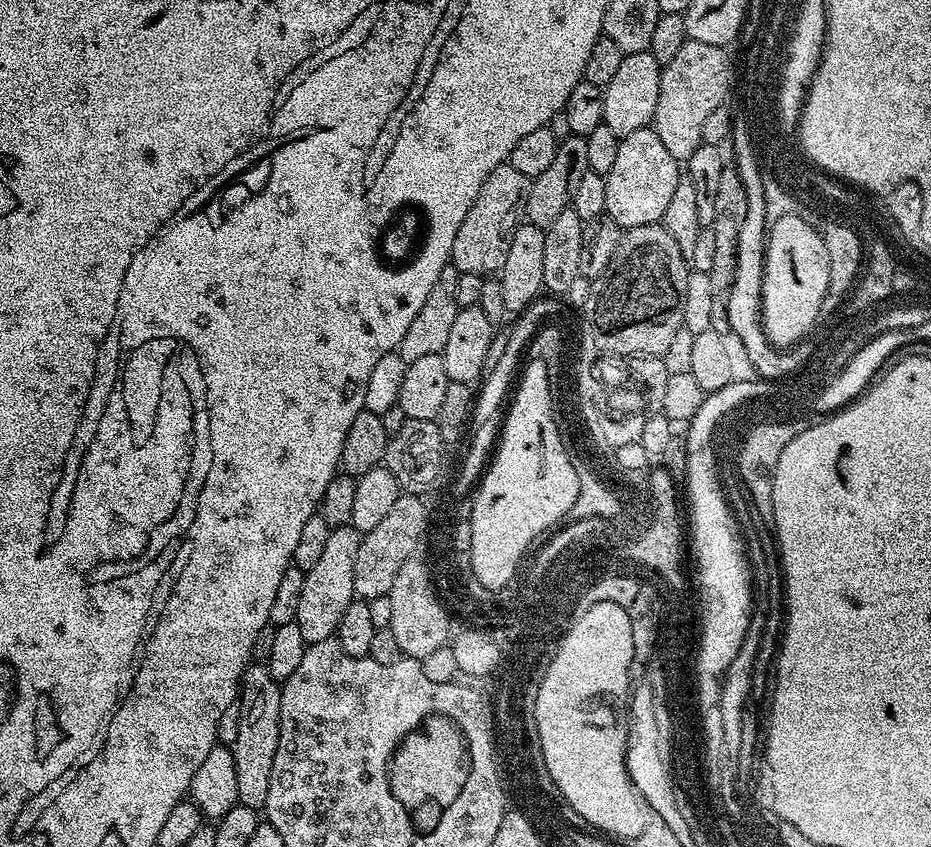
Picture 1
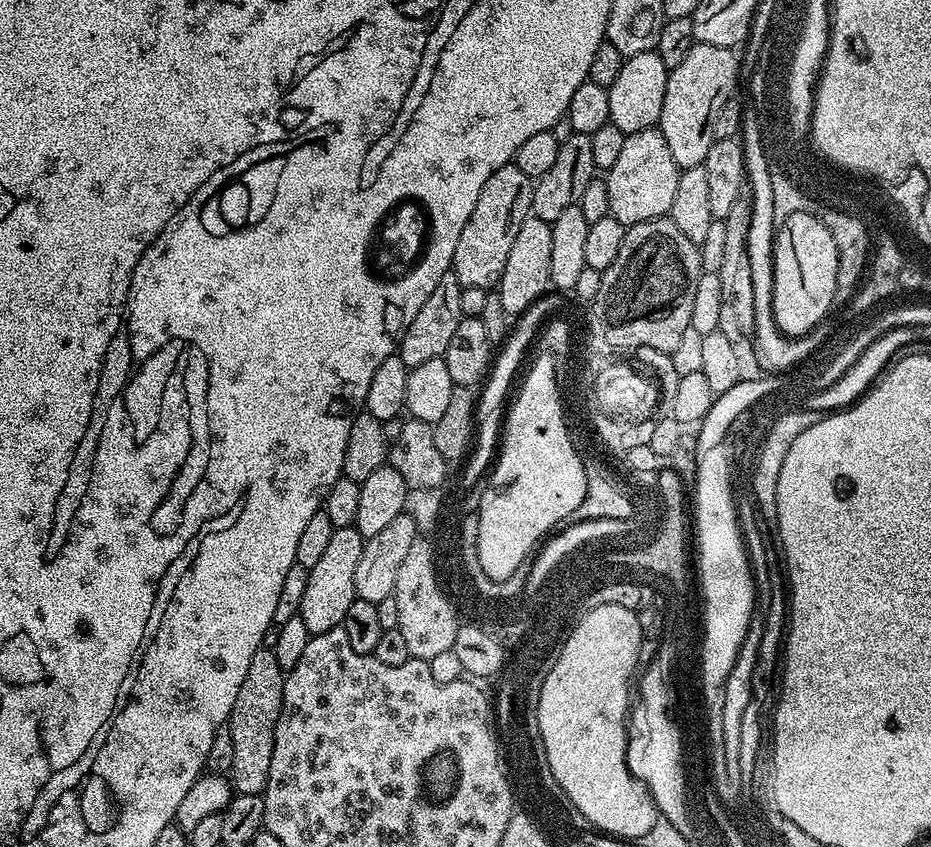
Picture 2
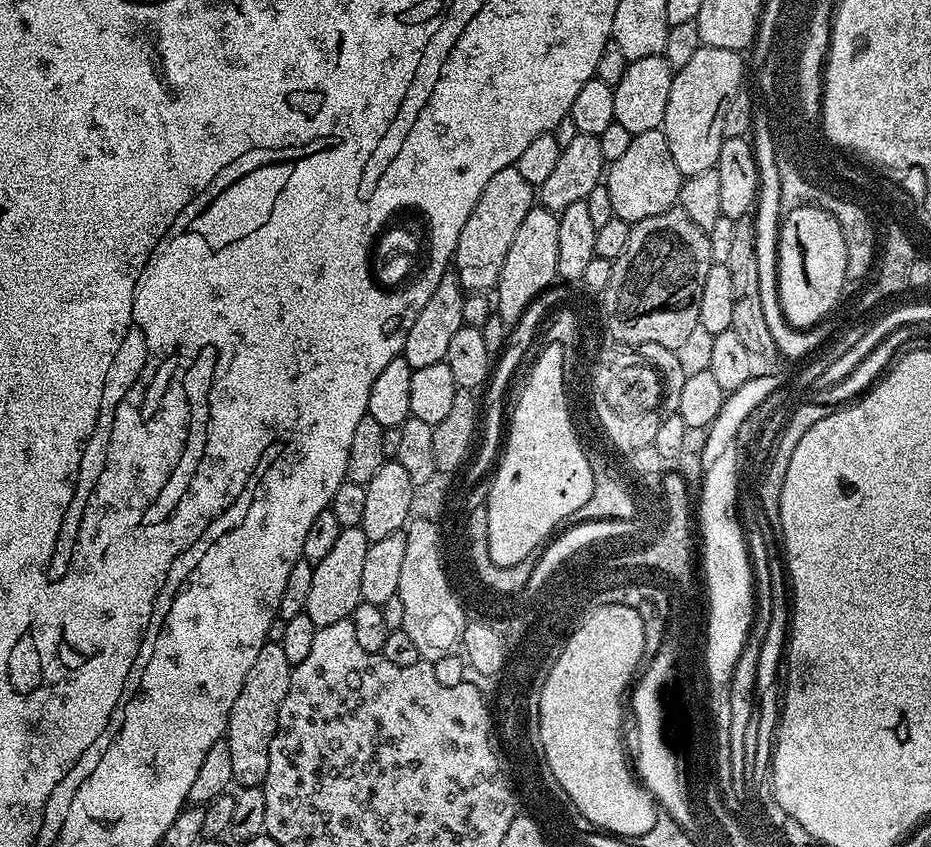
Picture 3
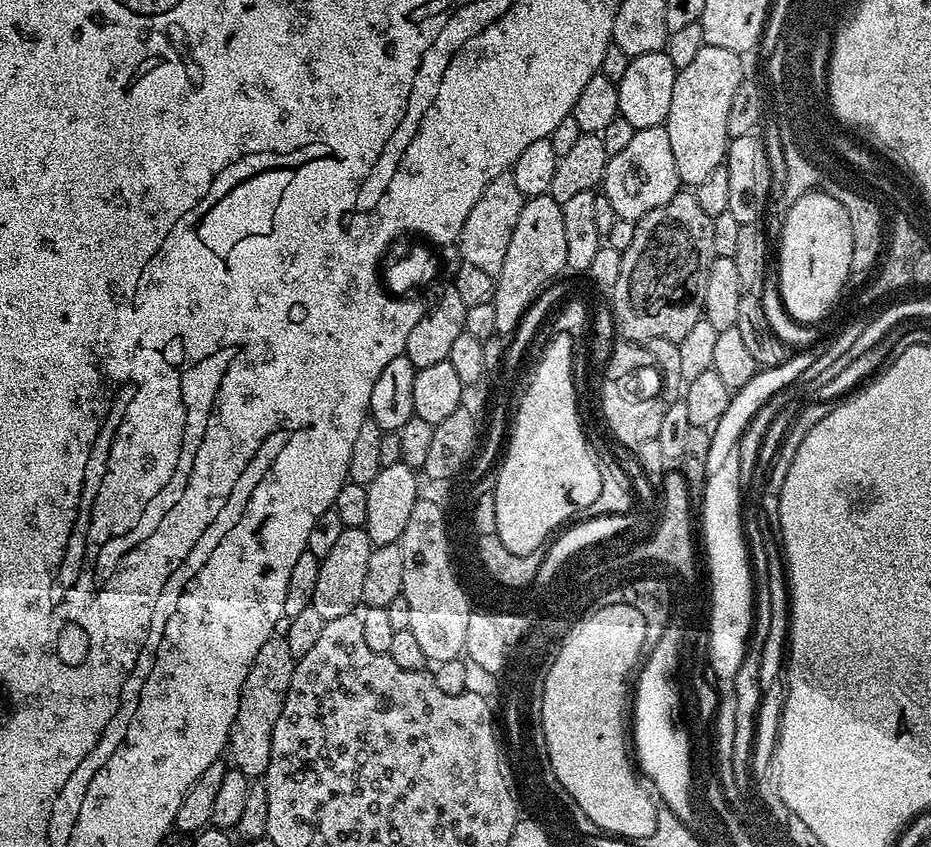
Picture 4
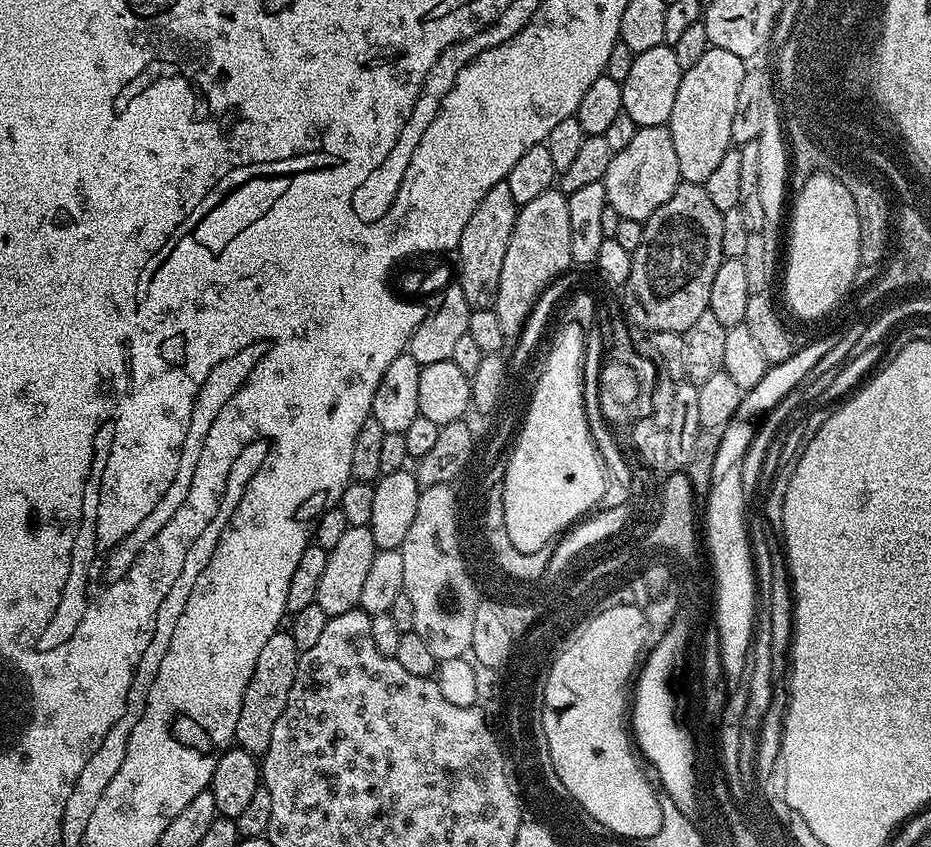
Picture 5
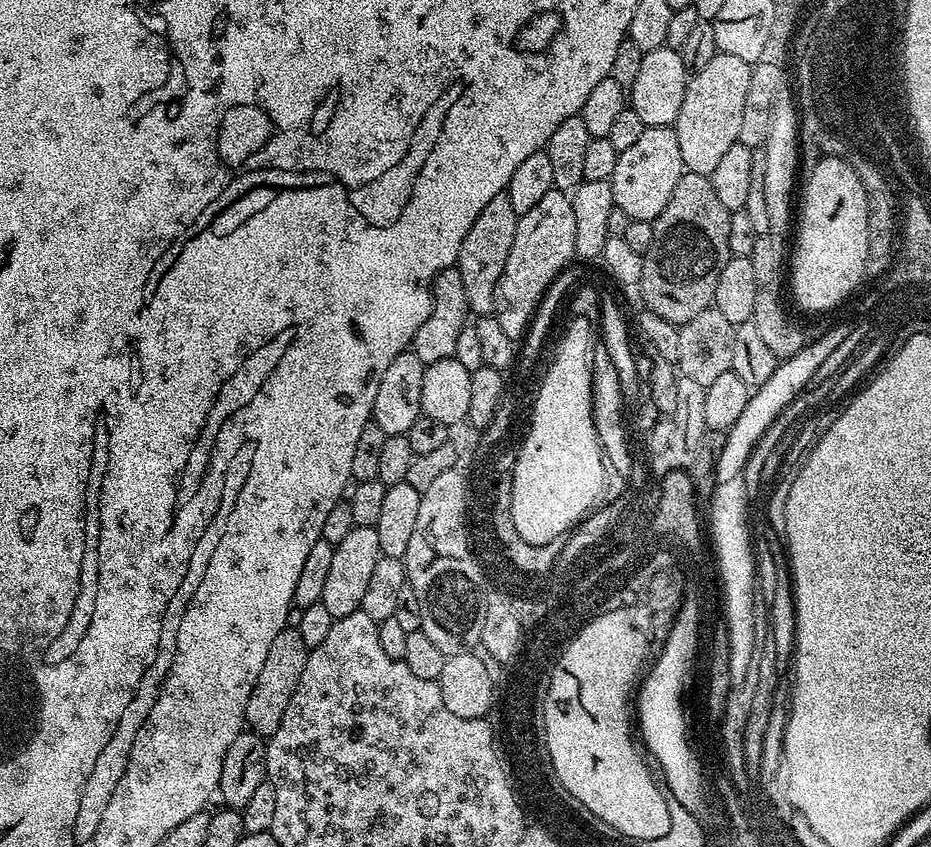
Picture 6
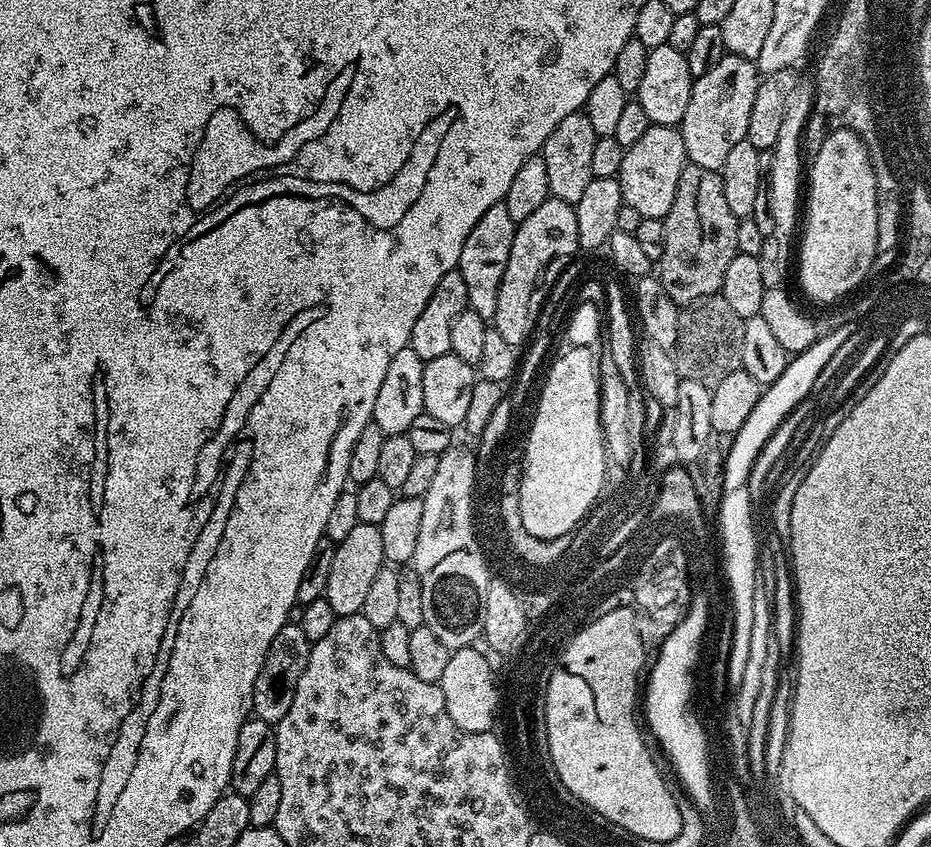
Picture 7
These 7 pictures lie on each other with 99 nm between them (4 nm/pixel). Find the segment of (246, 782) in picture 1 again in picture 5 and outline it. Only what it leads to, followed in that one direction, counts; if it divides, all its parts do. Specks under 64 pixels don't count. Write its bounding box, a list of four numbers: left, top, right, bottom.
[234,632,301,757]

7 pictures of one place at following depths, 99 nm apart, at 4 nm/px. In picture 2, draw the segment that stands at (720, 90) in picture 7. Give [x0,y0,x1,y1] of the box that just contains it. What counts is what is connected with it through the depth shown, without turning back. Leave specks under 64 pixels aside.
[658,42,724,170]

